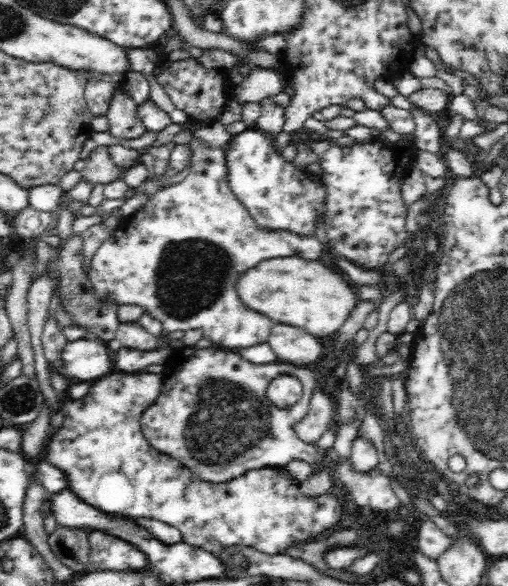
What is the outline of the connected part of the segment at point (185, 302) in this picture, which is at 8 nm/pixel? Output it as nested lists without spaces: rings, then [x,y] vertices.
[[[192,134],[190,147],[193,151],[189,175],[181,183],[155,191],[145,207],[132,217],[129,226],[112,231],[92,257],[91,283],[99,295],[106,295],[110,300],[119,301],[119,304],[143,307],[148,315],[162,324],[164,334],[201,329],[203,338],[213,339],[213,343],[227,349],[266,343],[273,325],[267,317],[247,309],[247,305],[235,297],[235,277],[239,277],[243,269],[255,267],[260,261],[274,257],[297,256],[305,260],[319,260],[327,244],[315,236],[259,231],[252,223],[247,208],[239,203],[229,187],[225,147],[210,145],[197,134]]]

